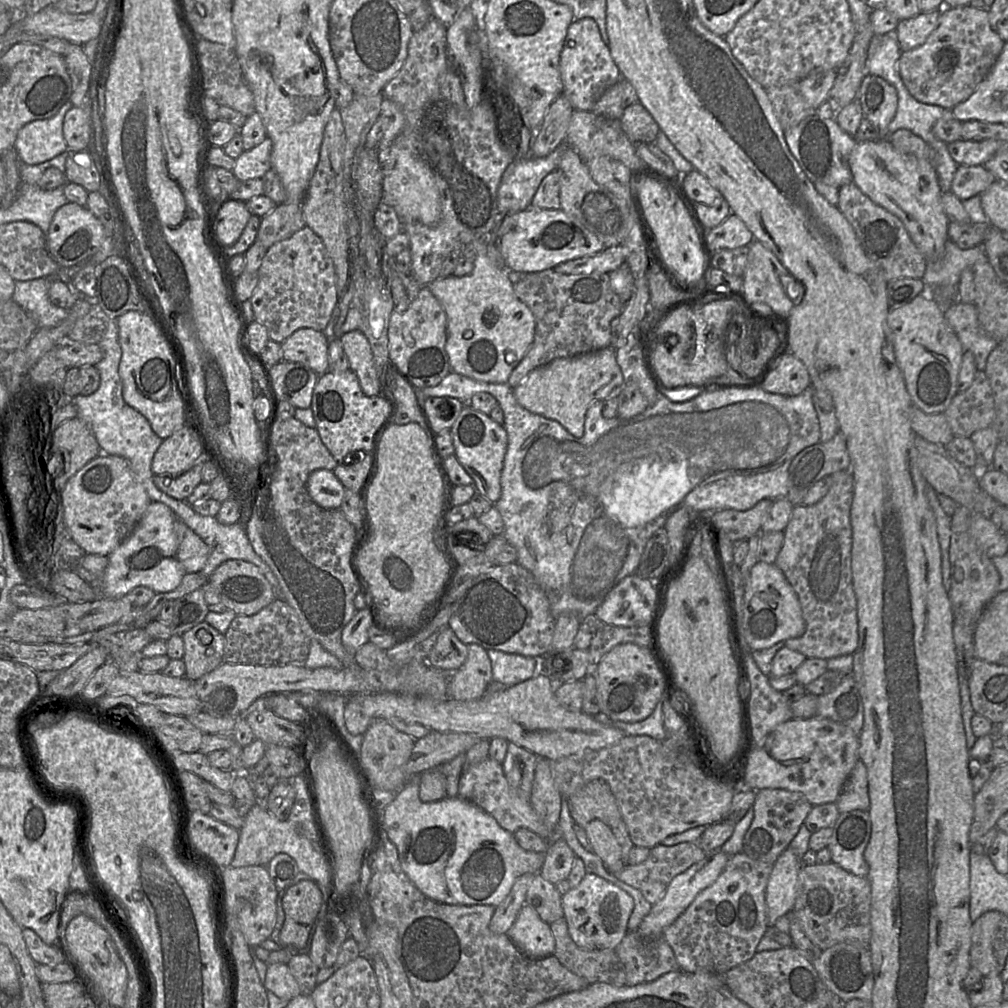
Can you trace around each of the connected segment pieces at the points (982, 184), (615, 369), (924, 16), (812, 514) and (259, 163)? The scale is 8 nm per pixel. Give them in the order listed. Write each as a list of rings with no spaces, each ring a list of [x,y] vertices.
[[[959,165],[952,181],[951,192],[960,201],[964,201],[979,196],[996,180],[996,177],[982,165]]]
[[[607,347],[568,358],[557,358],[532,370],[513,392],[528,411],[560,423],[570,434],[582,437],[587,409],[594,401],[615,397],[624,384],[615,350]]]
[[[940,11],[925,12],[899,22],[894,34],[902,52],[923,45],[939,25]]]
[[[850,470],[835,472],[829,477],[831,485],[819,502],[811,506],[793,506],[790,521],[784,529],[784,543],[775,562],[796,592],[806,624],[803,635],[787,639],[785,647],[798,651],[807,658],[825,660],[853,654],[859,639],[857,601],[851,570],[851,507],[854,496],[854,481]]]
[[[266,138],[262,143],[236,158],[232,172],[239,181],[261,179],[271,168],[271,151],[273,143]]]

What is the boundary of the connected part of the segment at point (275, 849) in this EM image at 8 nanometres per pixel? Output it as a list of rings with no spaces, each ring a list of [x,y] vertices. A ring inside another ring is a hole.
[[[299,775],[290,777],[287,781],[295,790],[295,801],[289,817],[280,821],[257,801],[244,817],[244,825],[239,830],[239,842],[230,866],[266,866],[275,855],[286,853],[296,861],[300,872],[306,873],[317,883],[324,895],[328,882],[327,866],[318,845],[305,783]]]

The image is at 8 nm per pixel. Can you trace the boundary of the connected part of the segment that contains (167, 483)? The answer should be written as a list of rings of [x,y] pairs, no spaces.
[[[202,462],[195,464],[192,468],[179,476],[161,476],[153,474],[155,486],[177,500],[186,500],[196,486],[201,483]]]

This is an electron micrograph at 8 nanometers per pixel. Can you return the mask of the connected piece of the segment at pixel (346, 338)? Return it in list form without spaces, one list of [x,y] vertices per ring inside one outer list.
[[[354,330],[343,334],[340,341],[363,393],[368,397],[378,396],[378,374],[367,338],[361,331]]]

